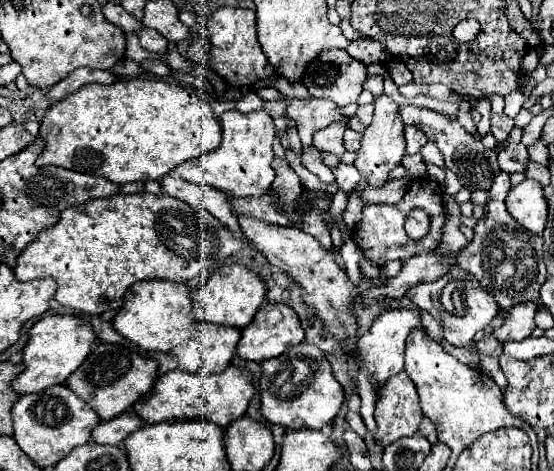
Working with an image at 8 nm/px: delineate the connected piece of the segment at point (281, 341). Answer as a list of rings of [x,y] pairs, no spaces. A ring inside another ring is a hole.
[[[266,303],[256,313],[252,323],[242,329],[242,339],[238,343],[238,355],[260,363],[260,361],[266,361],[266,359],[272,359],[272,357],[284,353],[288,347],[302,343],[302,341],[304,341],[304,329],[300,325],[296,311],[288,305],[282,305],[282,303]]]

